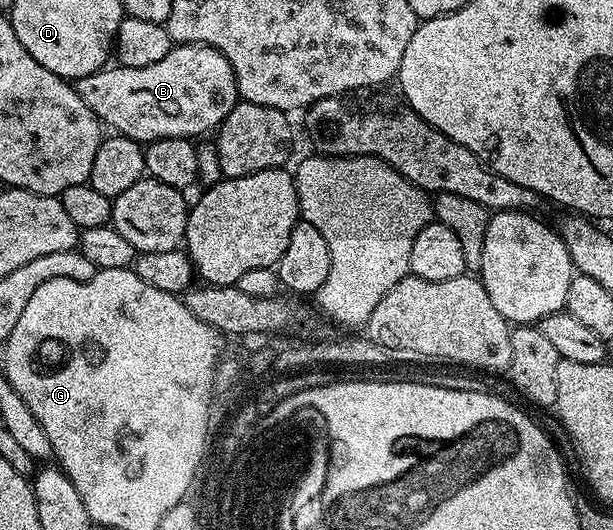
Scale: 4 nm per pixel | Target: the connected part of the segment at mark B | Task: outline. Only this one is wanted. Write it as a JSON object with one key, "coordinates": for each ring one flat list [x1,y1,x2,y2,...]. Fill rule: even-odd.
{"coordinates":[[175,45,158,63,148,67,125,68,113,65,99,69,95,73,78,78,75,89,84,99,85,105,110,127,116,134,131,138,140,143,150,143,157,138,198,138,207,131,218,128,229,111,239,100,239,88,236,87,236,76,229,66,229,61,221,51,208,45]]}

